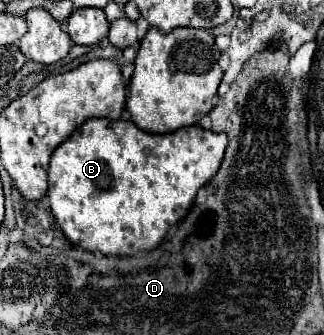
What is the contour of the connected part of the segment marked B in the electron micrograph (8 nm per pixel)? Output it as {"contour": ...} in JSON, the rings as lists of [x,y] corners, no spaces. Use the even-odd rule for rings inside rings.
{"contour":[[[88,119],[52,153],[48,171],[50,211],[70,243],[86,251],[100,251],[104,255],[152,251],[160,245],[168,229],[190,211],[196,191],[218,171],[226,143],[224,133],[212,133],[196,125],[168,135],[152,135],[140,131],[132,121]]]}

